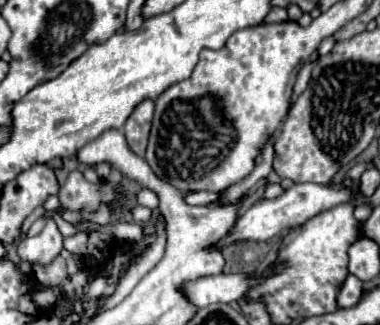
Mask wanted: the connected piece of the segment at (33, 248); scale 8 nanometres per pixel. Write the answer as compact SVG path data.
M46 217L44 229L36 237L18 243L18 257L30 265L50 265L64 249L64 237L52 217Z

